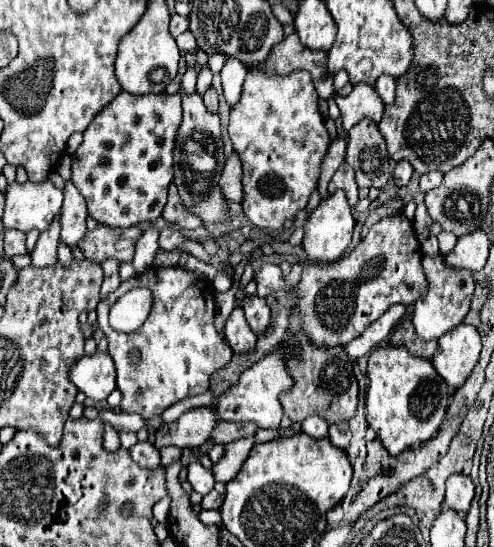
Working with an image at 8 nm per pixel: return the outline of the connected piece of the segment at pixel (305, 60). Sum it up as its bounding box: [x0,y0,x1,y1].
[259,34,333,100]

